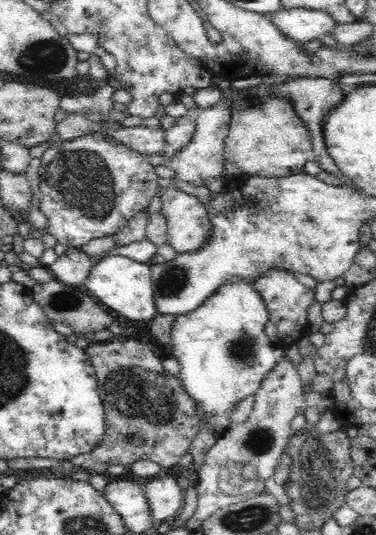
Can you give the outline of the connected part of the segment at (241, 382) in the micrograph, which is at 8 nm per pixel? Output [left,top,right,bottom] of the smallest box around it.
[171,280,285,437]

